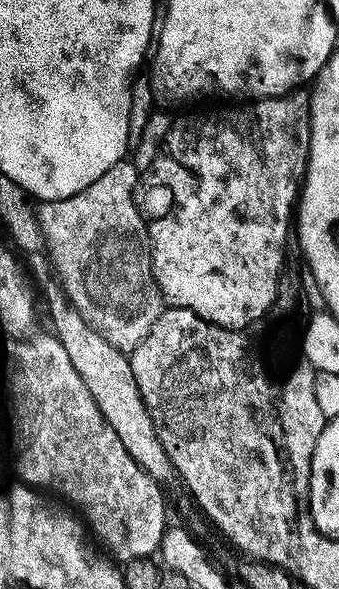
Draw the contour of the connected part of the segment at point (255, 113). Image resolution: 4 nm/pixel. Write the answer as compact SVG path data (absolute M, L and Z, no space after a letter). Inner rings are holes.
M296 90L290 92L288 96L275 96L271 100L256 100L254 102L243 102L238 105L240 108L223 108L220 112L195 112L192 116L178 117L171 128L171 132L167 136L167 140L162 144L162 148L153 164L148 168L147 172L142 173L139 177L139 189L135 192L135 202L139 205L139 213L143 215L147 222L147 233L151 239L151 256L155 259L155 273L157 274L157 282L159 289L163 294L163 303L167 308L184 308L193 314L197 314L205 322L209 322L218 328L227 328L230 332L241 332L251 330L258 320L263 320L272 315L275 303L277 302L277 290L279 289L279 279L283 273L285 265L288 263L287 257L287 239L292 239L293 225L297 220L297 205L301 199L301 189L303 181L307 174L307 163L311 157L311 92L307 90Z

